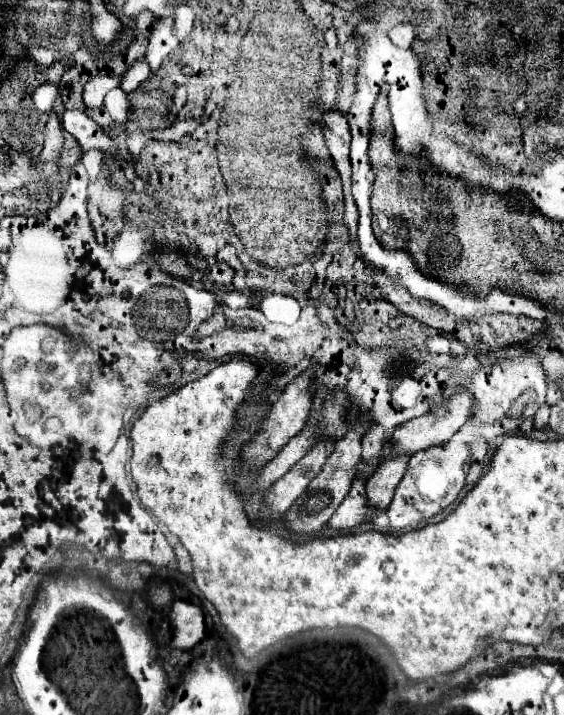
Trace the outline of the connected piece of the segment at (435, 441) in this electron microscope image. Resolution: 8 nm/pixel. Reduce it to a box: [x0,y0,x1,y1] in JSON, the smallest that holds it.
[383,390,475,456]

